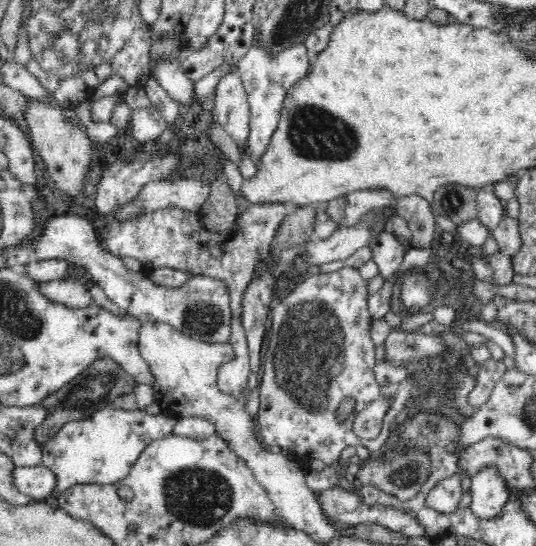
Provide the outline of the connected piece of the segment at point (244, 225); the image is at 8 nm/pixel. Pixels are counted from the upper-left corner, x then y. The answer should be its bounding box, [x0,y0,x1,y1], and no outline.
[106,206,289,315]

